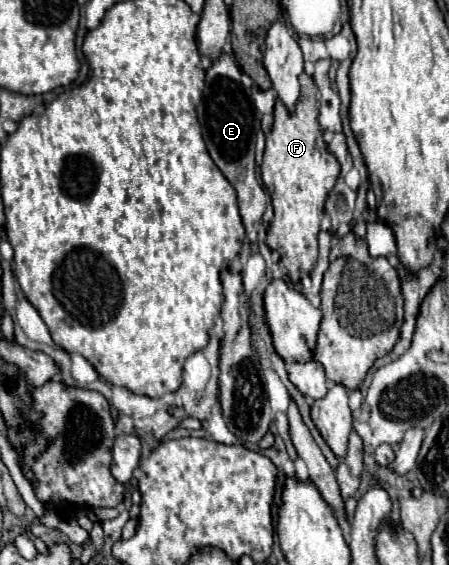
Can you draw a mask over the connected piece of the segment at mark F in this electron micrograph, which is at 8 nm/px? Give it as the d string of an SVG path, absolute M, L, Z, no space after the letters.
M305 72L299 76L299 80L301 96L293 112L289 112L285 104L281 104L281 100L275 102L275 122L271 134L267 136L261 162L261 178L271 194L275 210L275 218L271 220L267 230L267 246L281 254L281 262L285 264L293 284L297 284L301 276L309 274L317 262L317 234L325 196L331 192L339 176L339 162L329 152L317 122L317 86Z

